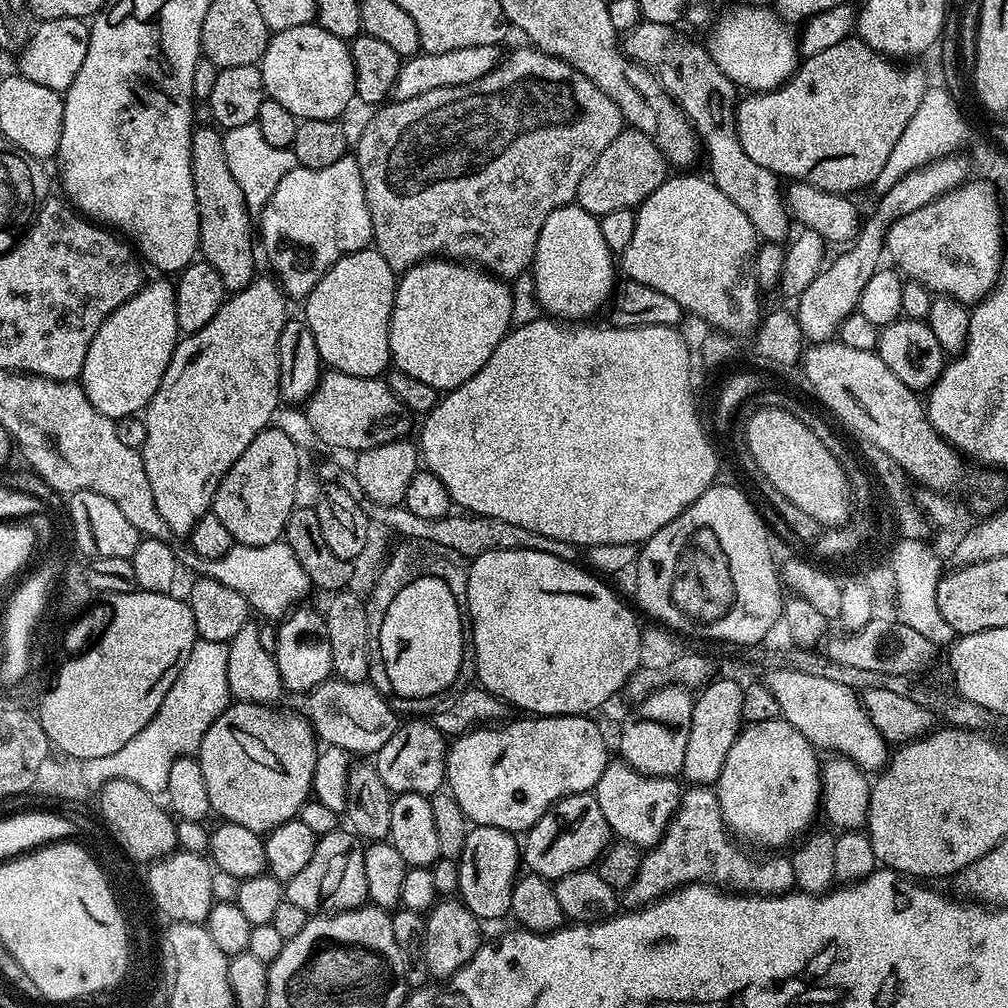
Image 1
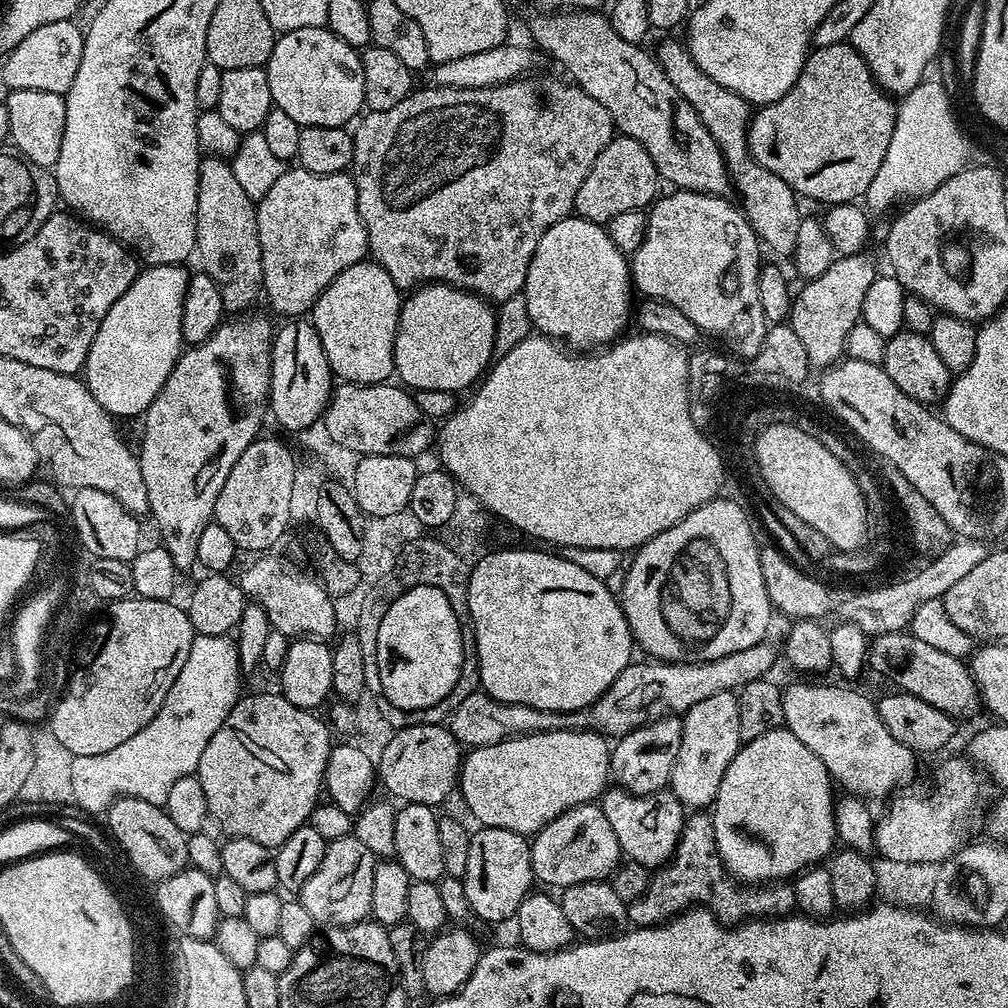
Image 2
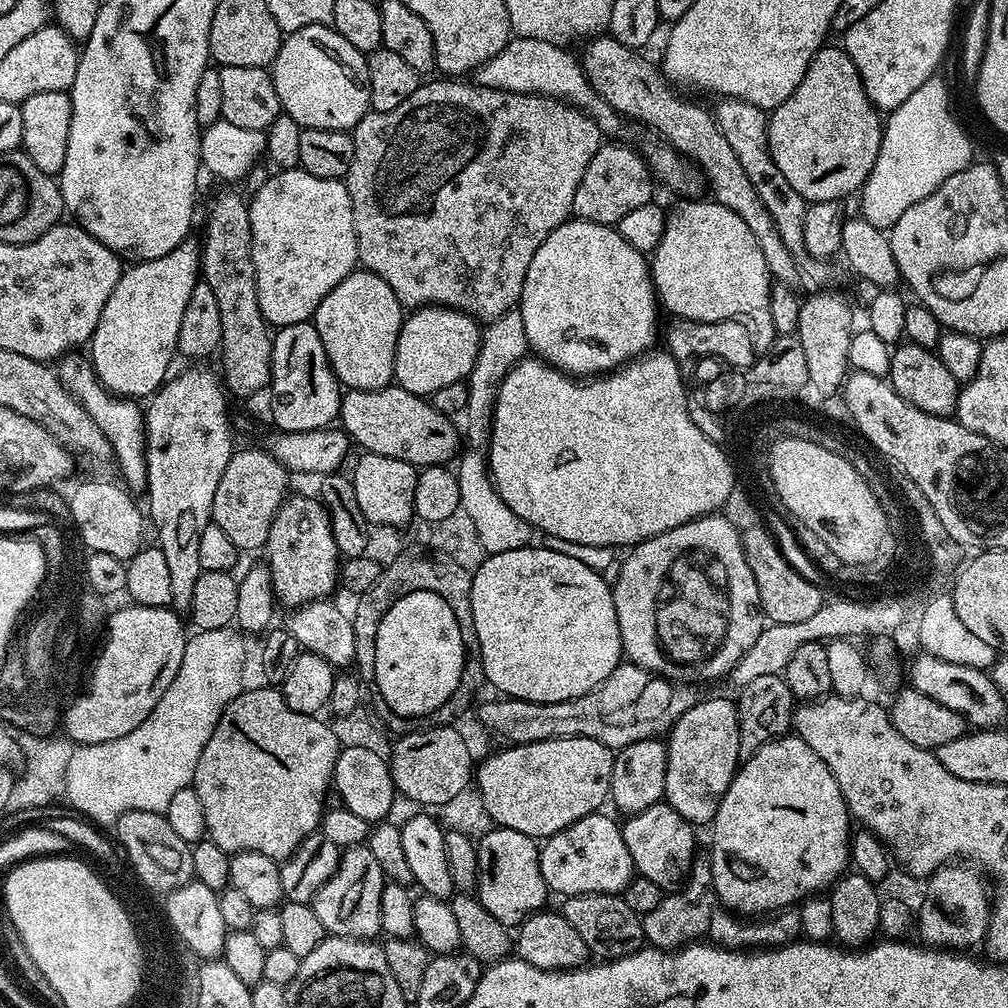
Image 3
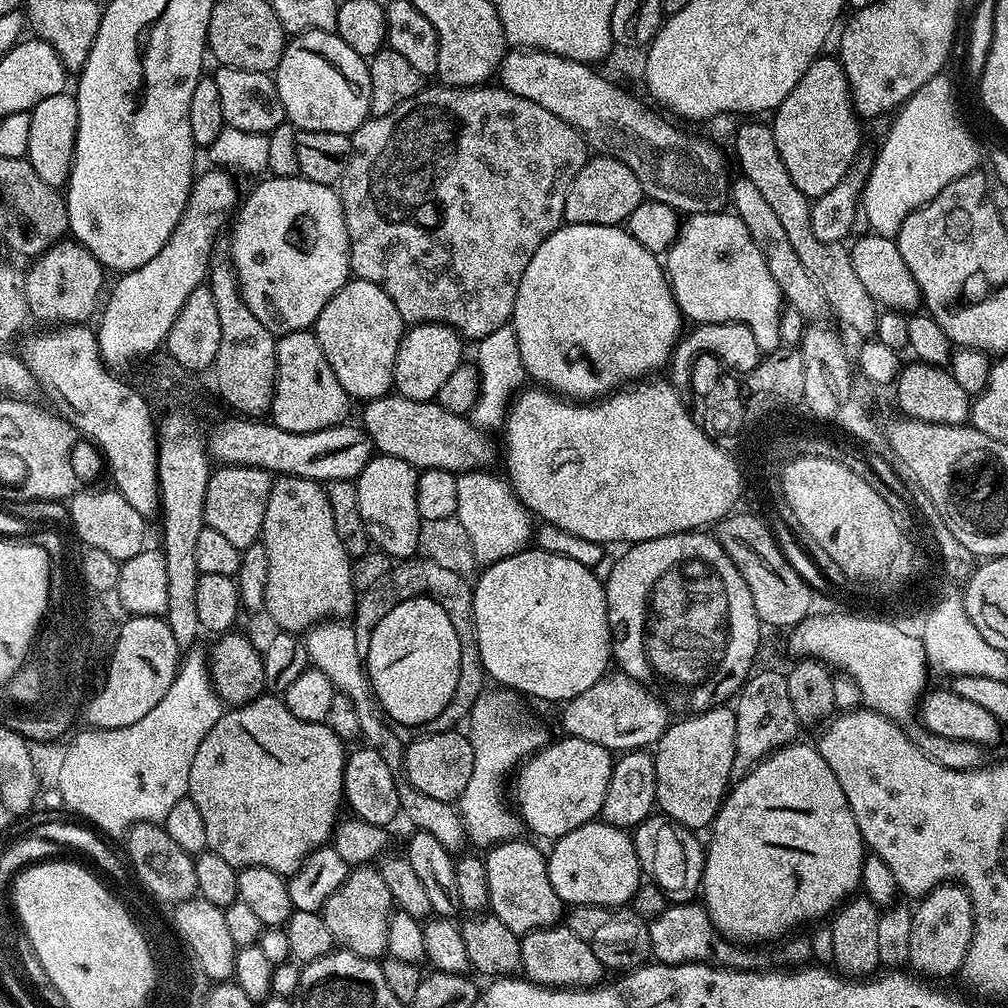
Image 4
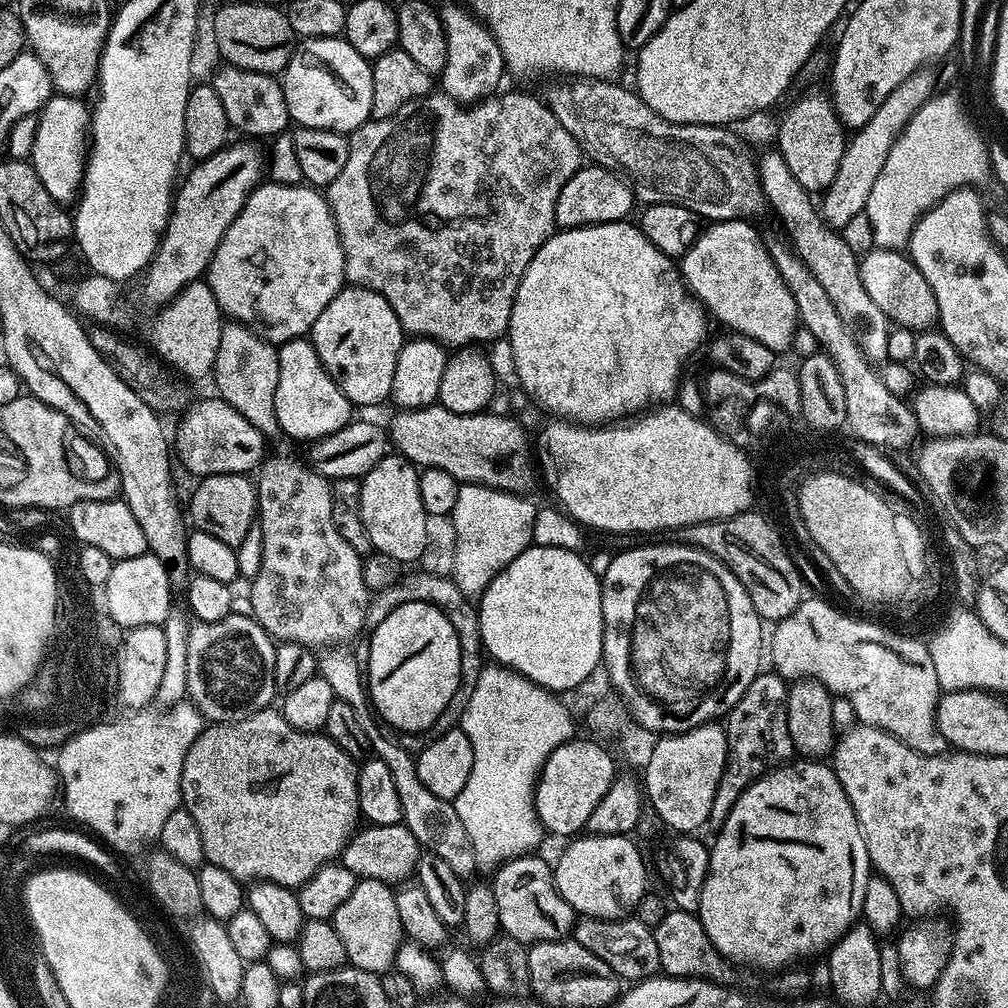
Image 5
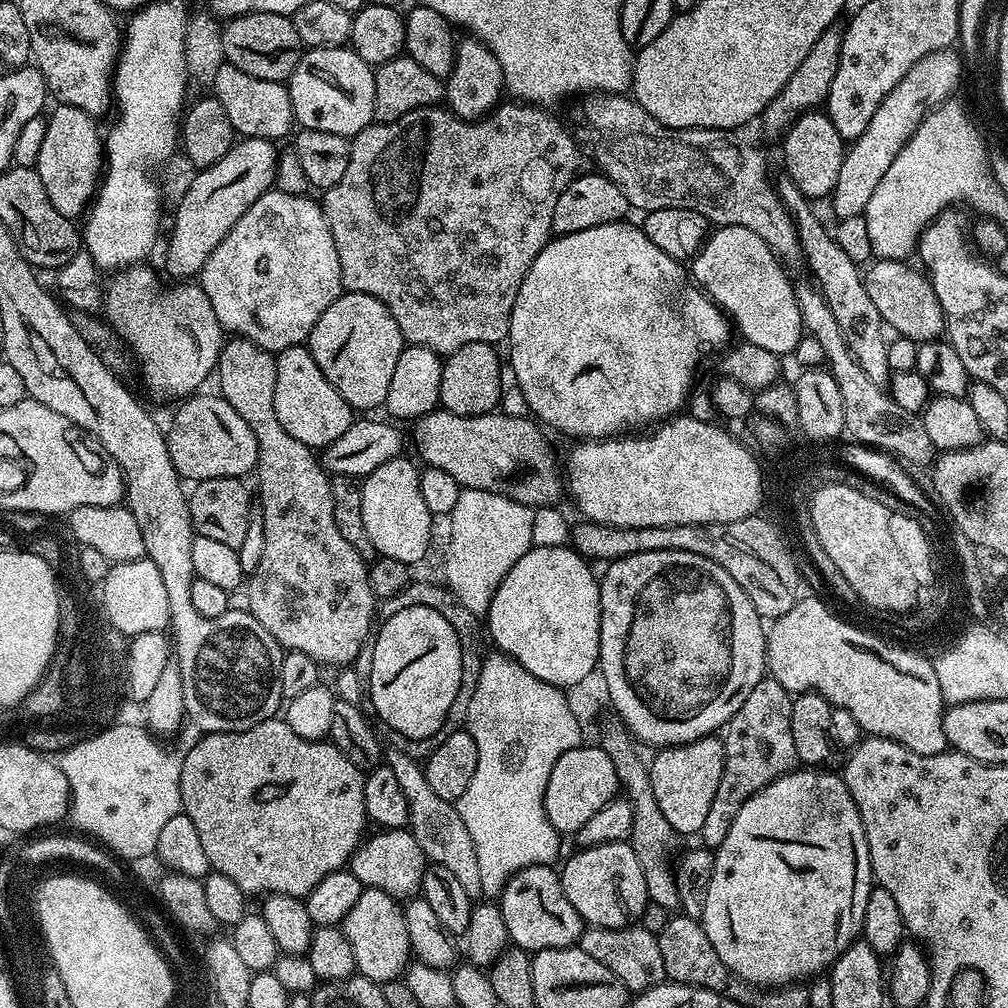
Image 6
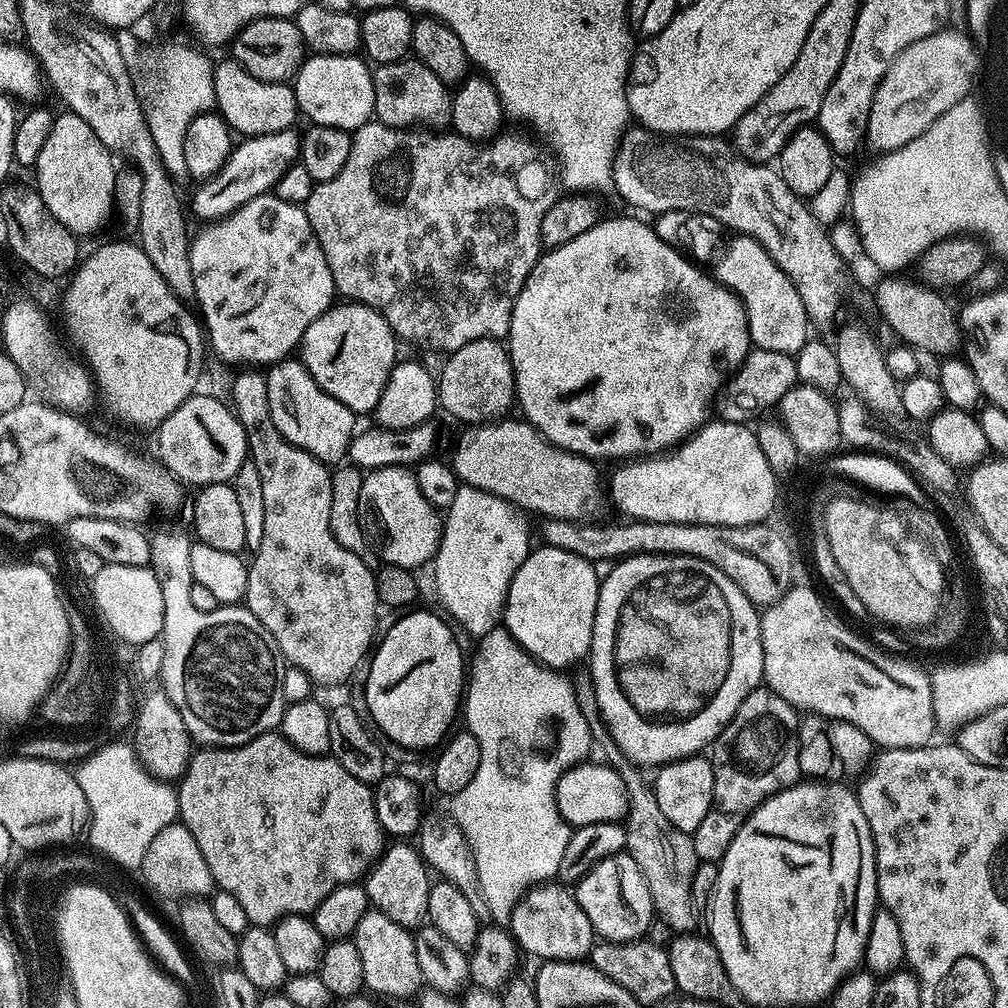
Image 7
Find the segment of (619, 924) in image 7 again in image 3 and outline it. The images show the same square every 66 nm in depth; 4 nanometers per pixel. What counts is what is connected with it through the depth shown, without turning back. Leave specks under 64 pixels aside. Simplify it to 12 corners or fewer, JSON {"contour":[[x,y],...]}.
{"contour":[[604,815],[539,845],[542,878],[564,898],[623,893],[634,869]]}

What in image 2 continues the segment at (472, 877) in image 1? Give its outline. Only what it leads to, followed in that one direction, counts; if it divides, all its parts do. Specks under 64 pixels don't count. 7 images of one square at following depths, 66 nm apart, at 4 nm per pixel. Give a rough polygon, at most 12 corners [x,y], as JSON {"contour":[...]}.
{"contour":[[514,830],[472,832],[466,902],[511,921],[534,888],[532,845]]}

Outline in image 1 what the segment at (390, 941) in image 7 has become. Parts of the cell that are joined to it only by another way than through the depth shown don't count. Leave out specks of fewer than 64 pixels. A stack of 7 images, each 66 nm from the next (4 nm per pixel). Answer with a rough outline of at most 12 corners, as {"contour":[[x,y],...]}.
{"contour":[[351,830],[319,837],[286,882],[308,914],[368,900],[365,845]]}

